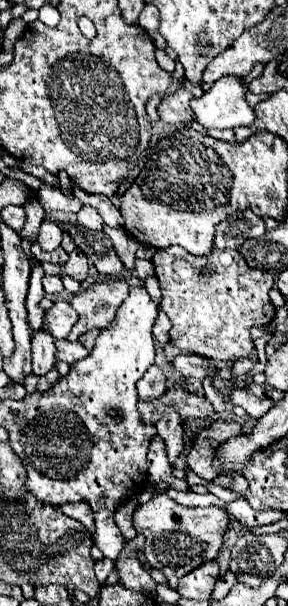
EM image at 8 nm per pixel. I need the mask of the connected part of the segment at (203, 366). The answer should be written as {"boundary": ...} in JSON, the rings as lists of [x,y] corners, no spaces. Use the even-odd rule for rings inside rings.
{"boundary":[[[180,354],[172,360],[172,368],[182,376],[182,378],[206,378],[214,372],[214,368],[202,358],[202,356],[196,356],[196,354]]]}

